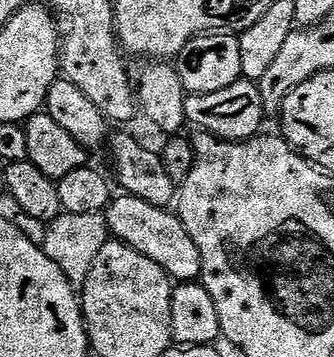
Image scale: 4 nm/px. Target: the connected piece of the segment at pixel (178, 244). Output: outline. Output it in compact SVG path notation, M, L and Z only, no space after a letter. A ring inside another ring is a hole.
M123 193L112 198L107 204L107 230L118 242L127 243L137 253L149 257L149 261L157 261L161 269L175 281L195 281L202 276L201 253L197 253L197 245L193 245L193 237L185 233L185 225L174 210L165 207L154 207L149 201L141 201L137 197Z

